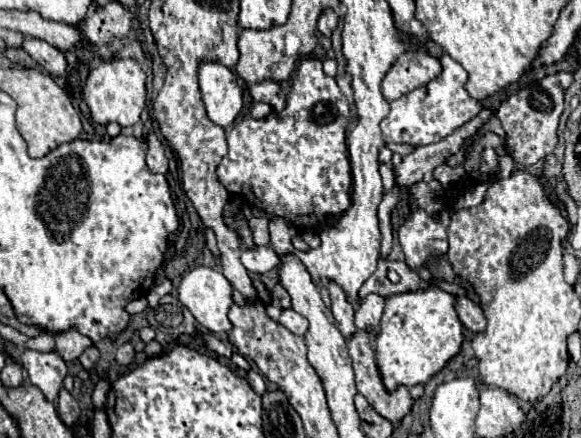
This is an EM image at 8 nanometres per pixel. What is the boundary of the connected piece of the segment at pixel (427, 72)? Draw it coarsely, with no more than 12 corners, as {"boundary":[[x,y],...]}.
{"boundary":[[425,51],[401,55],[387,71],[387,101],[427,85],[441,73]]}

